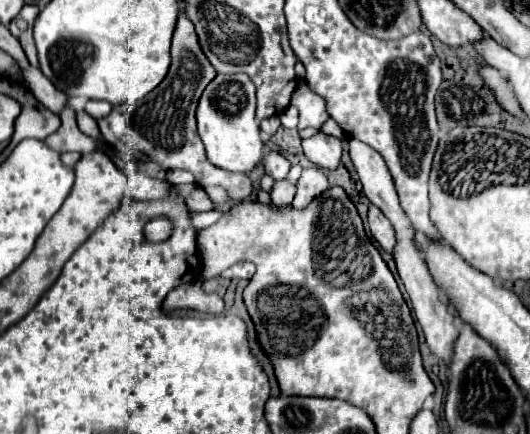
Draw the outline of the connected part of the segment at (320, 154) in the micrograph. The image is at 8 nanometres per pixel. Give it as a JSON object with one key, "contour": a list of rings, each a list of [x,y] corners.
{"contour":[[[316,132],[314,136],[302,140],[302,150],[312,164],[334,170],[340,164],[342,142],[324,132]]]}

